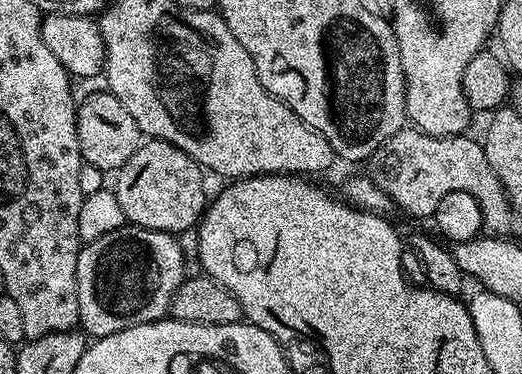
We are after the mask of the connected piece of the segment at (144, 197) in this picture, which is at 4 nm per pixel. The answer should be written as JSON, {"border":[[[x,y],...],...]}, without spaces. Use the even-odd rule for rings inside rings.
{"border":[[[145,139],[114,176],[114,191],[125,221],[137,228],[173,234],[195,229],[206,211],[203,175],[200,165],[178,146],[165,140]]]}

